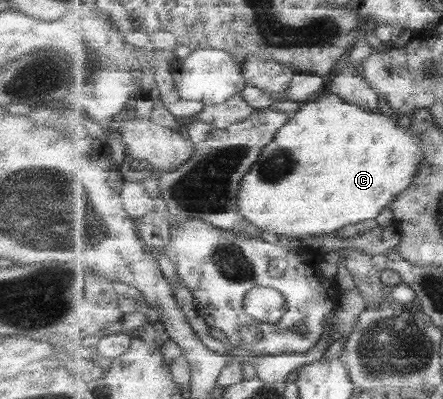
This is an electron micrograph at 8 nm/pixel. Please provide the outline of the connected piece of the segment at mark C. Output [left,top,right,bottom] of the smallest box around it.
[237,91,425,241]

